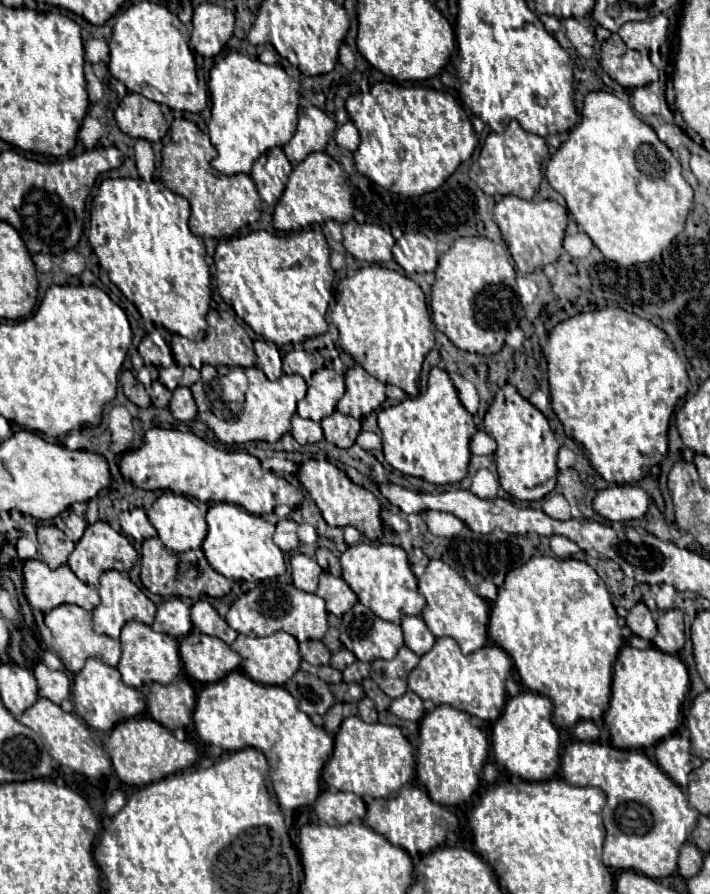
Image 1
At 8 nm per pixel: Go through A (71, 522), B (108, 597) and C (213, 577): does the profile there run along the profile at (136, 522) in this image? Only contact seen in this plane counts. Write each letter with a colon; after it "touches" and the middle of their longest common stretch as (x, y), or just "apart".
A: apart
B: apart
C: touches (149, 537)

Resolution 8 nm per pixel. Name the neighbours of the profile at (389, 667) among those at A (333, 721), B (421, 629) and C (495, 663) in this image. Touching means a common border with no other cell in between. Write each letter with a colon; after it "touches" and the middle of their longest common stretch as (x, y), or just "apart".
A: apart
B: touches (411, 650)
C: touches (411, 672)

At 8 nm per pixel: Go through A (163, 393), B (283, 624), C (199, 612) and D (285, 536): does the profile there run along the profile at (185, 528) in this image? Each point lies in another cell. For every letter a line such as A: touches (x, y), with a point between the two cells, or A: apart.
A: apart
B: apart
C: apart
D: apart

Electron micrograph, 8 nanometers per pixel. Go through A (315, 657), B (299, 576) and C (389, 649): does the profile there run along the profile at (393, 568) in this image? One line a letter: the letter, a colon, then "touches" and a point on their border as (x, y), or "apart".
A: apart
B: apart
C: touches (377, 615)

